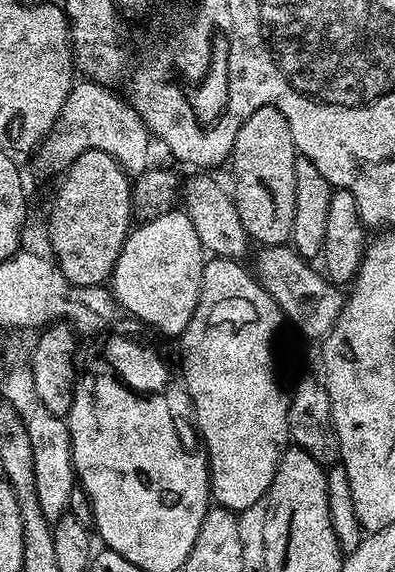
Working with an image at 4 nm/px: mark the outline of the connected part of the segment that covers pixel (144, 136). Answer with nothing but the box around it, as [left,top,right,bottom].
[37,79,153,175]

